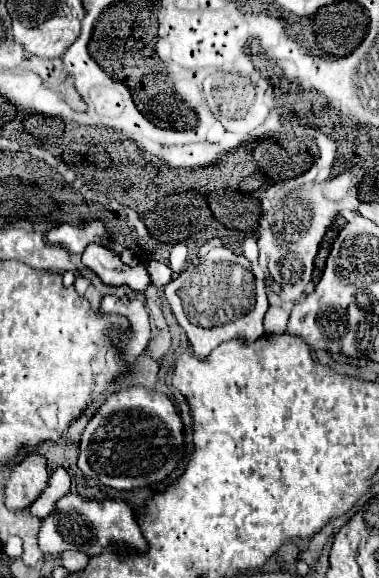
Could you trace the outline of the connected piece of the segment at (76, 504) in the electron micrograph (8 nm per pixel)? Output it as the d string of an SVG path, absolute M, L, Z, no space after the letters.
M66 494L58 504L56 510L42 520L38 544L40 550L48 556L58 556L64 550L82 550L90 558L102 554L102 548L118 548L126 546L140 554L148 550L148 542L140 532L140 524L136 522L136 512L122 500L84 500L76 494Z

